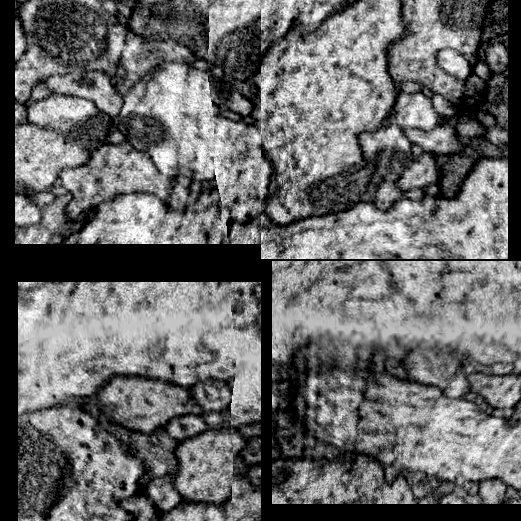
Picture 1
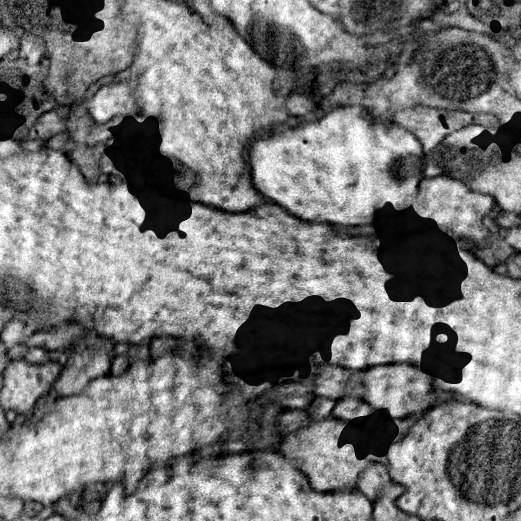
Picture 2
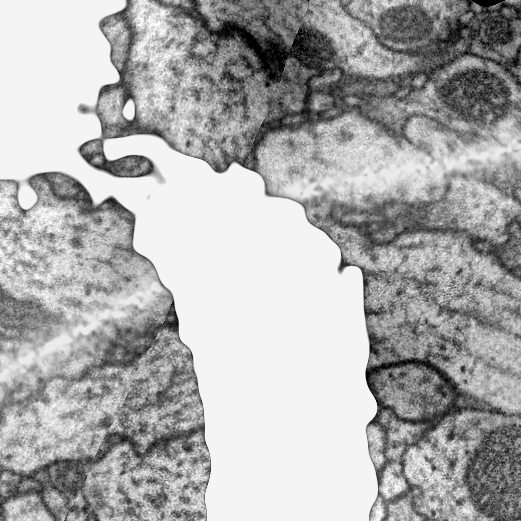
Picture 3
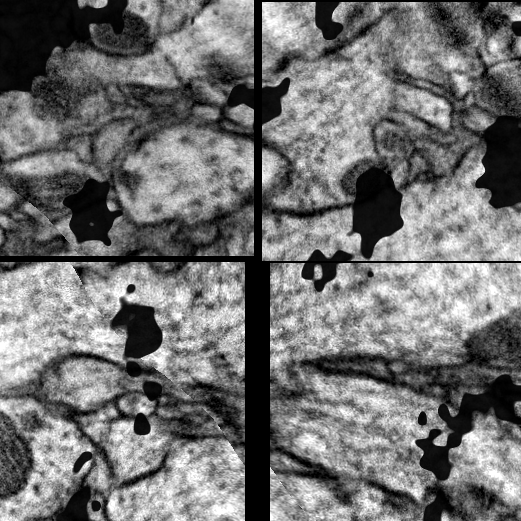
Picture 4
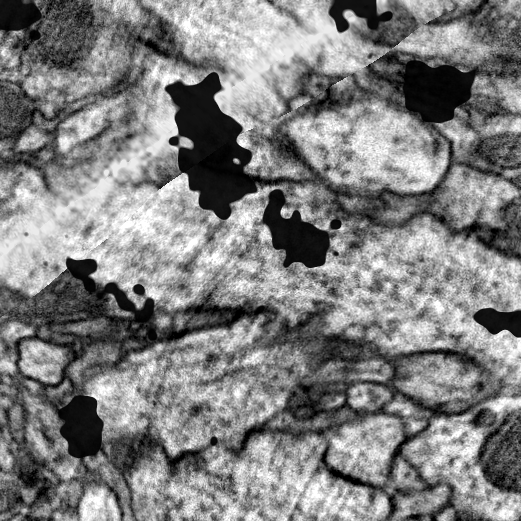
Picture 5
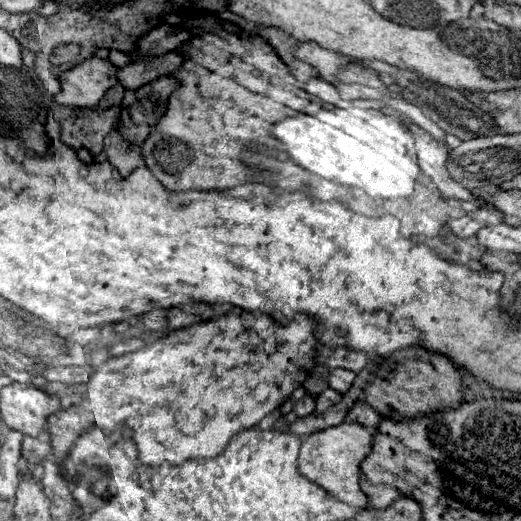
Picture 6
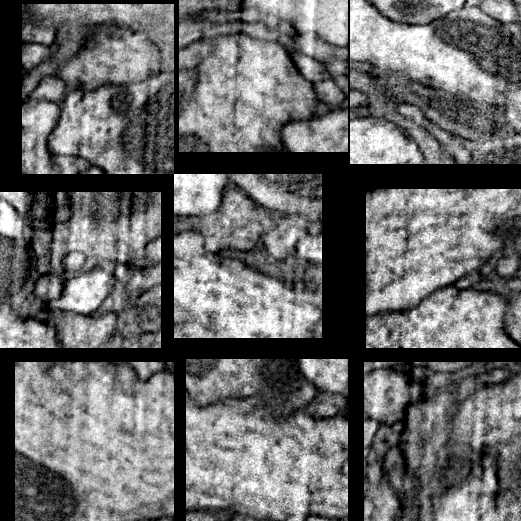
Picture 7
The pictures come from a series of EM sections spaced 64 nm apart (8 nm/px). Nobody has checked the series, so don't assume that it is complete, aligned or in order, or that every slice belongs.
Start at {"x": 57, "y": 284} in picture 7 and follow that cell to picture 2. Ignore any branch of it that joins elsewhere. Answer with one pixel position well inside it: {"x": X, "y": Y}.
{"x": 50, "y": 124}

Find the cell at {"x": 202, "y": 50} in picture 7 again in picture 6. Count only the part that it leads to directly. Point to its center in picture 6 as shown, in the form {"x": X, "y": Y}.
{"x": 134, "y": 76}

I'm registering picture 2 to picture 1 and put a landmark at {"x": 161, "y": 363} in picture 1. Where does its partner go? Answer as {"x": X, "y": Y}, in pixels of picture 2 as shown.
{"x": 375, "y": 351}

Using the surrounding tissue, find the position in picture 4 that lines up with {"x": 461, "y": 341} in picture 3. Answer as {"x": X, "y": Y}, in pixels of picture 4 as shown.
{"x": 40, "y": 333}

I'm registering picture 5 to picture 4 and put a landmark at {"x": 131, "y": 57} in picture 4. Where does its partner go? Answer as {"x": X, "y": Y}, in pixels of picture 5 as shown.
{"x": 373, "y": 45}

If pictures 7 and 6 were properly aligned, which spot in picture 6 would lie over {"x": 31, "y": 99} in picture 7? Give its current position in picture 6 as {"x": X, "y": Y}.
{"x": 343, "y": 424}

